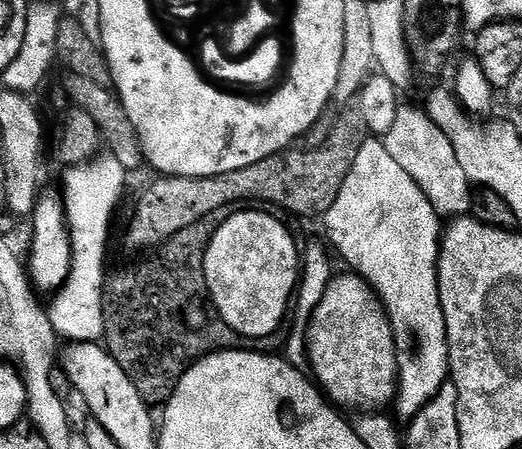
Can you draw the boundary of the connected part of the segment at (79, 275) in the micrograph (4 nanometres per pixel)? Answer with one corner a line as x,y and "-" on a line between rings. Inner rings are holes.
109,154
96,155
95,159
86,164
79,164
75,168
66,169
61,187
63,209
67,212
67,228
71,231
71,269
69,278
62,288
50,297
49,315
56,337
70,342
96,342
103,340
103,285
109,275
107,268
107,239
111,236
111,219
123,200
123,191
127,188
129,173
127,169

